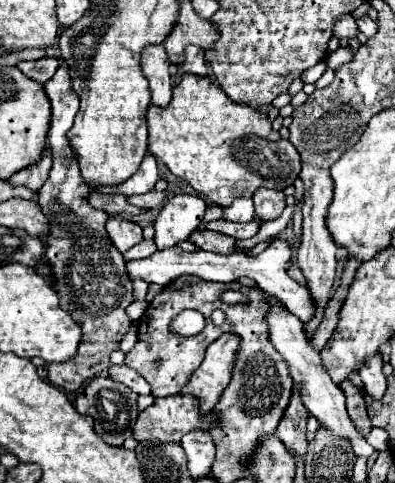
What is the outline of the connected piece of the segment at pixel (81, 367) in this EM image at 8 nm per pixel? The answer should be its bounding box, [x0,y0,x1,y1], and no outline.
[38,63,132,391]

